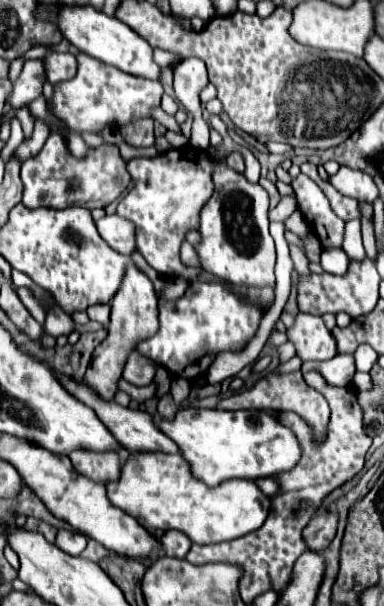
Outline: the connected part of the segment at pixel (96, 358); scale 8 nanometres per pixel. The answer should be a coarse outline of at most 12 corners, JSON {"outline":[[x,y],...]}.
{"outline":[[133,263],[85,383],[113,399],[129,353],[157,333],[153,283]]}

